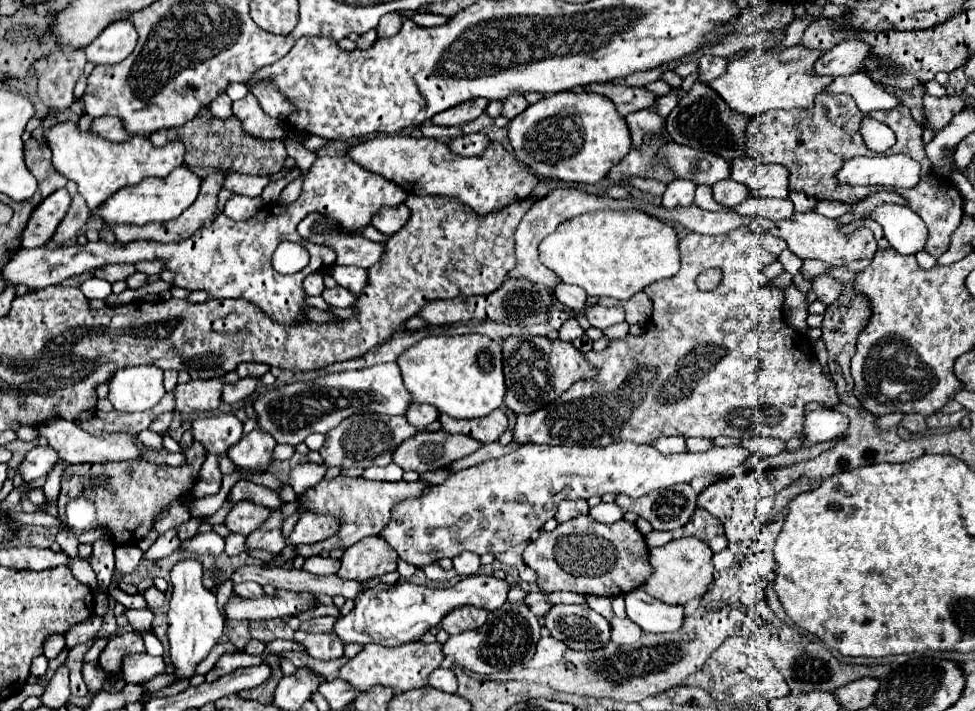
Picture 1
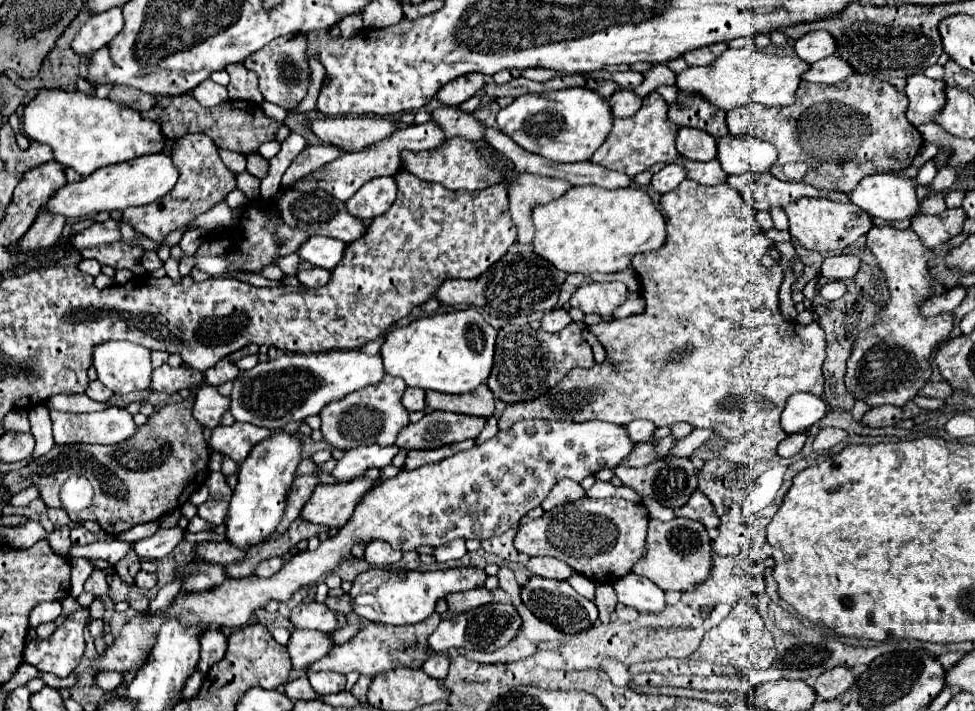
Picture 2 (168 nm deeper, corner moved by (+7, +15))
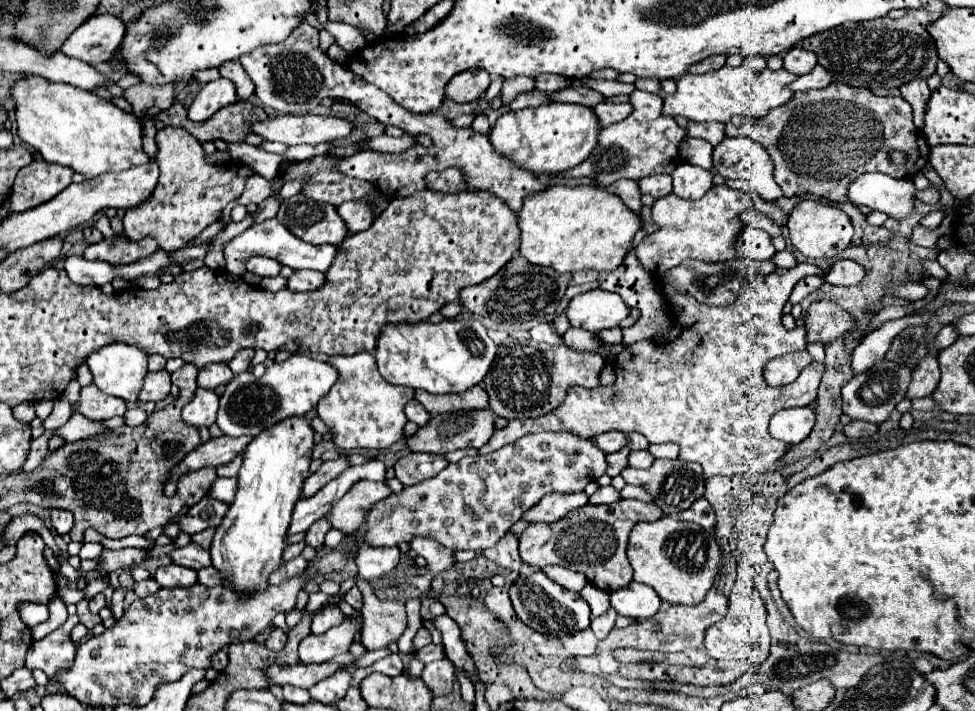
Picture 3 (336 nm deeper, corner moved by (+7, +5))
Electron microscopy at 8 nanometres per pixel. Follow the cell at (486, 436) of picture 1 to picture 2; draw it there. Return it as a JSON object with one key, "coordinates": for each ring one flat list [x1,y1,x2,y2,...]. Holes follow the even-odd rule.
{"coordinates":[[481,384,475,392,461,394,461,396,427,392,425,402,431,410,457,412,457,414,467,414,467,416,477,416,477,418,491,418,495,410,495,396,487,388,487,384]]}

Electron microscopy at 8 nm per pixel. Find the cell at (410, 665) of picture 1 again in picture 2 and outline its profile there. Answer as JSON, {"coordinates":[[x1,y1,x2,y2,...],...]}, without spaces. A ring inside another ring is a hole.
{"coordinates":[[434,612,426,619,426,630,421,624,411,626,385,626,385,624,373,624,367,622,361,626,355,638,351,638,343,646,333,646,327,656,317,660,313,666,309,666,307,672,319,672,319,670,331,670,339,674,359,672,363,676,377,676,379,672,389,672,393,668,421,668,423,662,429,658,433,648,429,646,427,638,439,625,441,619,438,613]]}

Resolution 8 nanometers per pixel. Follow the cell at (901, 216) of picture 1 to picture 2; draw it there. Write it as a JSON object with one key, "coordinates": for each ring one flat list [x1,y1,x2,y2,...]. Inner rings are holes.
{"coordinates":[[933,160,928,161,921,167,915,178,899,178,893,174,873,174,863,178,857,188,847,194,851,204,859,206,861,210,865,210,867,214,871,214,873,218,881,218,885,222,893,222,893,220,911,220,917,214,917,196,915,196,915,186,917,184,931,184,937,174,937,167]]}

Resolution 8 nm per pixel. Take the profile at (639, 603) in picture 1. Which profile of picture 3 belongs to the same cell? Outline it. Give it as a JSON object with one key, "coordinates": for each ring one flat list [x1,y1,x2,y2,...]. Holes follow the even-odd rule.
{"coordinates":[[631,582,629,586,611,592,611,606,617,610,621,616,629,618,651,618,657,614,661,604,661,598,657,598,657,592,645,584]]}

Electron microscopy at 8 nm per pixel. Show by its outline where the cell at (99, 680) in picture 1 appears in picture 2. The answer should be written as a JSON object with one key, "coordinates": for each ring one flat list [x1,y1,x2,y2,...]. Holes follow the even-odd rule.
{"coordinates":[[81,608,53,632,49,640,33,640,25,646,23,660,41,672,69,676,85,654,83,630,89,622,89,608]]}

